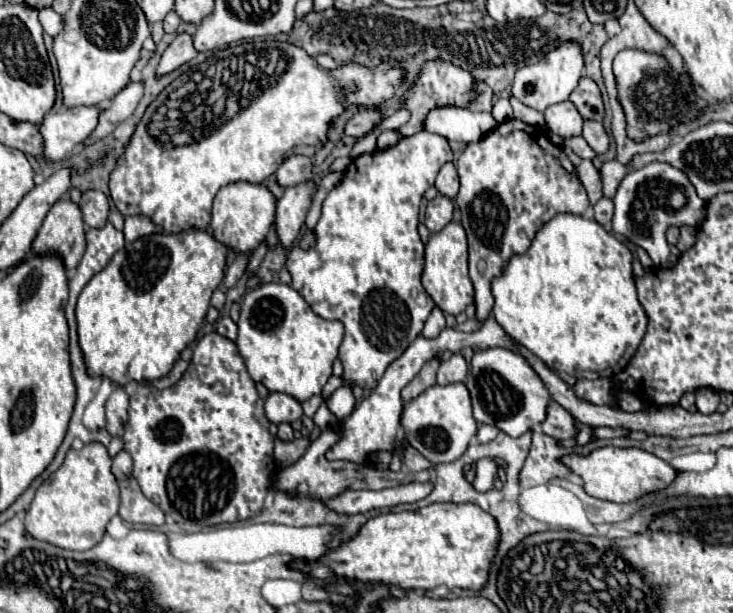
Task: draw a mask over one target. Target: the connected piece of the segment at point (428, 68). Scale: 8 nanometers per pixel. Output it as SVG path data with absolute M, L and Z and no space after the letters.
M433 59L433 61L425 61L421 65L421 71L419 71L419 77L411 83L411 87L405 91L403 95L403 107L411 113L411 119L397 129L399 135L403 137L409 137L409 135L415 135L419 131L423 131L423 123L425 123L425 117L431 109L435 107L447 107L447 105L463 105L463 107L469 107L469 103L477 97L475 93L475 77L449 63L449 61L443 61L443 59Z

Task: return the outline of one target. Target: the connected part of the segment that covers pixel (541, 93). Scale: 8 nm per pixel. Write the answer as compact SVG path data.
M565 41L557 49L549 51L545 57L541 57L533 65L525 65L515 73L513 79L513 95L527 107L533 107L537 111L545 111L547 107L567 101L571 91L577 87L583 71L583 49L577 41Z

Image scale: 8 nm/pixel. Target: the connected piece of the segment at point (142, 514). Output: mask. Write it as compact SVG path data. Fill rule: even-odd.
M125 479L119 483L121 487L121 507L119 515L127 523L143 523L143 525L163 525L165 513L151 503L135 483L135 479Z

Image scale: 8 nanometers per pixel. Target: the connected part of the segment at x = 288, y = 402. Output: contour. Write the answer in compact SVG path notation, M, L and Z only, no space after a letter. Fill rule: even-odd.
M271 393L265 401L265 415L271 423L293 423L303 415L301 403L287 393Z

